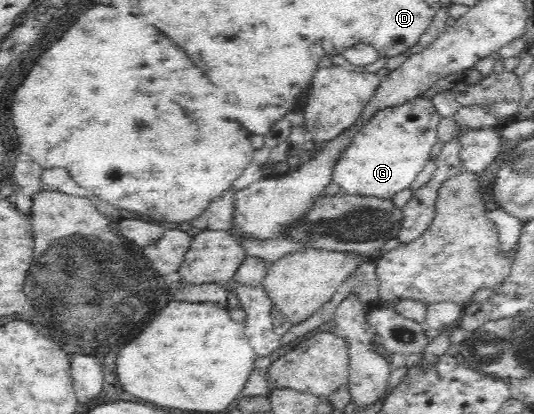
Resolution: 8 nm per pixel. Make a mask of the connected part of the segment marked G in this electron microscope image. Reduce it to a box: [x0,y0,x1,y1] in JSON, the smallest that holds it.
[332,97,441,199]

